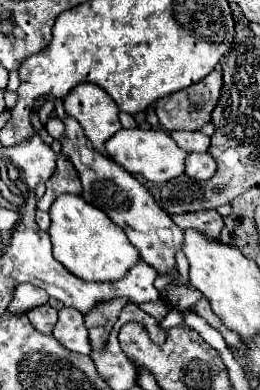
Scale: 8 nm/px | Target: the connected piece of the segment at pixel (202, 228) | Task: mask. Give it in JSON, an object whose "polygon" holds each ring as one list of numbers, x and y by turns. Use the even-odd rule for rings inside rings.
{"polygon":[[196,211,196,213,184,213,172,217,172,221,184,231,184,229,196,229,200,233,206,233,210,239,218,239,222,231,222,217,218,211]]}

